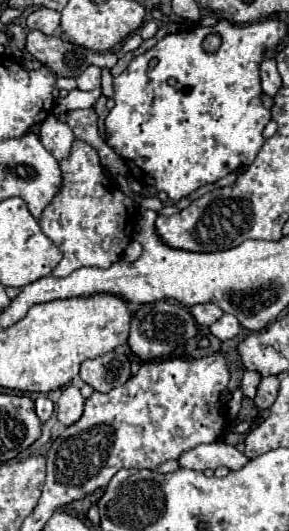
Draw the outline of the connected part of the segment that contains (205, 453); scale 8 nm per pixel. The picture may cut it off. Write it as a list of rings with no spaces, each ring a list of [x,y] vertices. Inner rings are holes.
[[[213,442],[213,444],[199,444],[193,450],[181,454],[179,458],[183,468],[191,470],[215,470],[219,466],[227,466],[229,470],[241,470],[249,458],[239,452],[235,446],[225,442]]]

